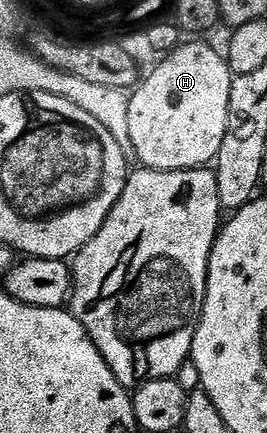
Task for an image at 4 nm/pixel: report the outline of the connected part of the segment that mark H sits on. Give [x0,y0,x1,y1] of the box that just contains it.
[129,40,235,170]

